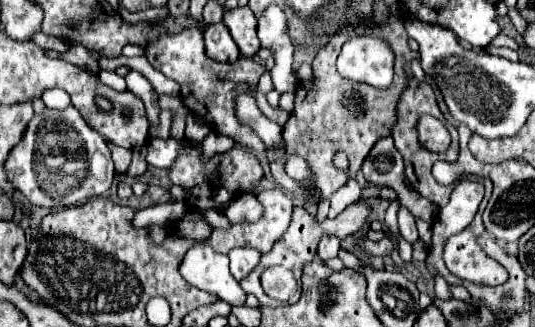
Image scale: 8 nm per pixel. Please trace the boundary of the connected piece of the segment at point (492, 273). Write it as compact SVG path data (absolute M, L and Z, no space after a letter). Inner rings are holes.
M487 180L487 194L483 204L479 206L472 223L462 232L451 236L444 247L443 256L447 268L469 282L485 284L485 286L497 286L507 280L507 272L501 264L491 260L476 243L477 236L483 234L482 214L487 204L487 198L491 196L491 182Z

